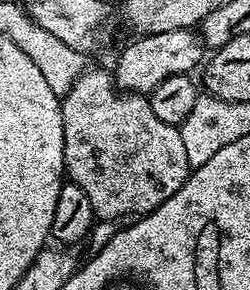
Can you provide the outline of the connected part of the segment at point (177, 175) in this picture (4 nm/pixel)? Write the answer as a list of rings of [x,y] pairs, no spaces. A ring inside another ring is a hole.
[[[86,68],[79,76],[79,80],[75,80],[71,92],[67,92],[61,98],[61,115],[63,116],[63,160],[65,161],[65,173],[68,181],[79,184],[79,188],[83,188],[87,200],[91,200],[91,208],[98,219],[125,217],[125,219],[128,219],[130,216],[147,215],[155,208],[159,208],[159,204],[163,204],[163,200],[171,200],[171,196],[175,196],[175,192],[179,192],[179,188],[183,188],[183,184],[189,179],[191,167],[187,160],[187,151],[183,144],[183,136],[180,129],[171,124],[166,124],[164,120],[159,120],[159,116],[155,116],[155,112],[151,112],[151,104],[146,95],[131,94],[118,90],[116,81],[108,69],[93,70],[93,68]]]

